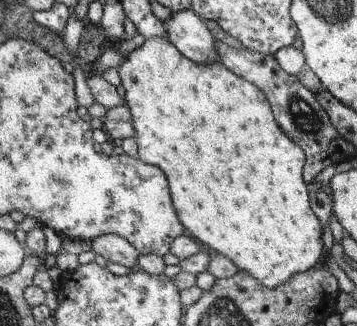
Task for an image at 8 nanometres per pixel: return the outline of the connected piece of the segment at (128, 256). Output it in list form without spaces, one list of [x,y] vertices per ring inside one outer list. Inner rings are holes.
[[[109,233],[93,239],[91,243],[96,254],[103,256],[107,261],[118,262],[131,270],[138,268],[137,262],[140,253],[123,237]]]

